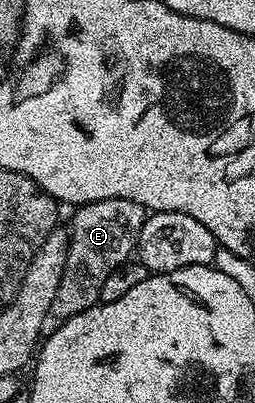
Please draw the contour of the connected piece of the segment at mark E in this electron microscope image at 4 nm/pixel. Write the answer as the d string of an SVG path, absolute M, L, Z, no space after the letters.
M101 199L88 205L78 206L74 210L69 224L71 246L65 263L65 275L61 275L61 287L57 287L57 299L53 299L50 320L55 323L67 321L73 315L81 315L81 311L89 311L100 304L101 287L105 287L105 279L127 257L136 252L139 244L139 232L147 222L148 210L141 203L133 203L133 199Z

